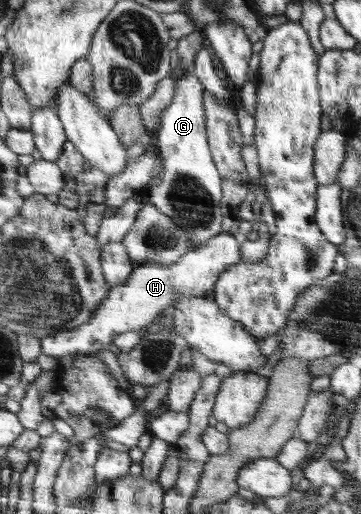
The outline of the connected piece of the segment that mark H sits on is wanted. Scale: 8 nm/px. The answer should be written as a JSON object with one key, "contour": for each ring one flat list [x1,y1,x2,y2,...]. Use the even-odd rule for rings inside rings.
{"contour":[[223,231,210,239,206,245,184,254,174,265,143,263,138,269,134,269,133,275,124,284,110,291,88,323,42,338,42,353,60,358,72,354,94,354,110,347,119,333,149,326,164,309,174,305,181,297,200,297,207,291,212,291,218,276,230,266,238,265,242,261,240,251,239,236]]}

